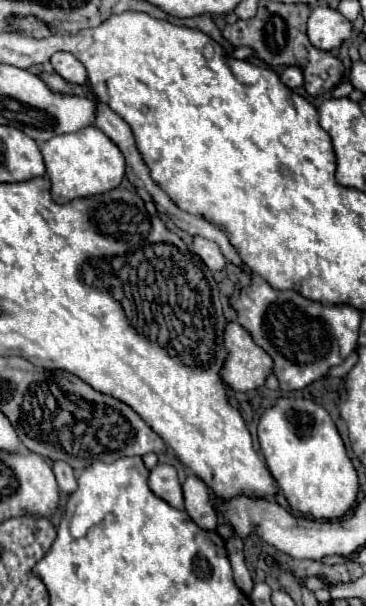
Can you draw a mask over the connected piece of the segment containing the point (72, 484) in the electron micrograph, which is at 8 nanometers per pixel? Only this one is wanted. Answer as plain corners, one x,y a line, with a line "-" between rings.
55,461
53,473
55,473
55,477
57,477
59,489
61,489
63,493
71,495
71,491
75,491
75,487
77,487
77,475
75,475
75,471
73,471
67,463

